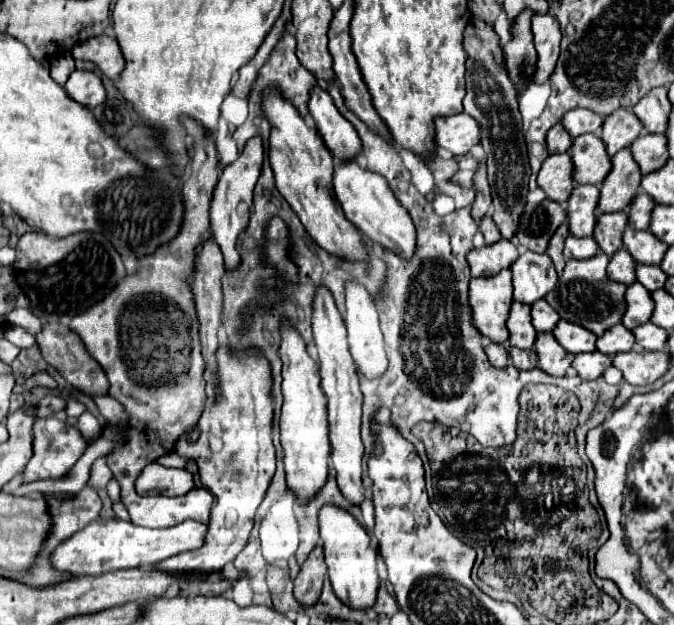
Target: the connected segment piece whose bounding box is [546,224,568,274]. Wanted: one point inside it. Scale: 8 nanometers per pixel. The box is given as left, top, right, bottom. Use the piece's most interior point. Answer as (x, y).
(556, 245)

